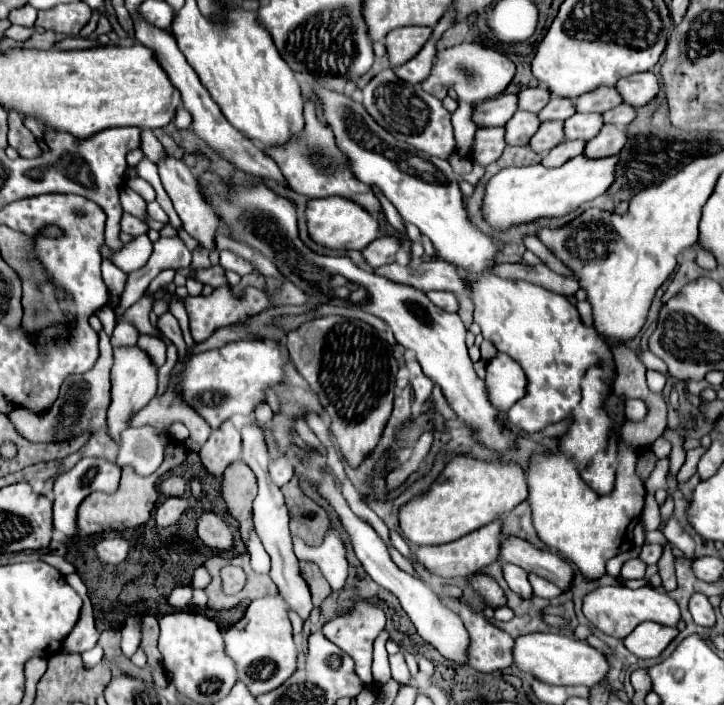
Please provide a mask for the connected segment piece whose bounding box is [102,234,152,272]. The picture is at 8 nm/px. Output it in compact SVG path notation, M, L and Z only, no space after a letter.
M146 234L134 238L130 244L124 244L120 252L110 252L106 246L102 248L102 256L112 258L112 262L124 272L134 272L142 268L144 262L150 258L150 254L152 254L152 242L148 240Z

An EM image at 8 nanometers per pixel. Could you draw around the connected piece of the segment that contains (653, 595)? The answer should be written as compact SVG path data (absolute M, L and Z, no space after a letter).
M622 584L600 586L600 588L596 588L596 590L592 590L584 596L582 612L598 630L602 630L608 636L620 638L620 640L624 640L644 620L652 620L652 622L672 626L672 628L676 628L676 624L680 620L678 604L668 594L660 594L660 592L656 592L654 588L648 588L648 586L636 588L636 590L622 586Z

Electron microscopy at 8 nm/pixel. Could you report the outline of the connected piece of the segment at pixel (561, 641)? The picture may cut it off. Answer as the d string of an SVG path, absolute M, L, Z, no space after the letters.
M532 632L532 634L524 634L518 636L514 640L514 648L512 648L512 664L524 672L530 674L532 678L546 682L546 684L556 684L556 686L596 686L608 672L608 662L606 656L602 652L598 652L596 648L574 640L568 634L562 632Z

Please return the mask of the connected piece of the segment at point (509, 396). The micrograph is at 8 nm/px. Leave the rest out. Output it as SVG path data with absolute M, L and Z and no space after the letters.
M496 354L486 364L486 386L490 394L490 402L498 406L498 410L508 412L526 390L526 376L516 360L506 354Z

